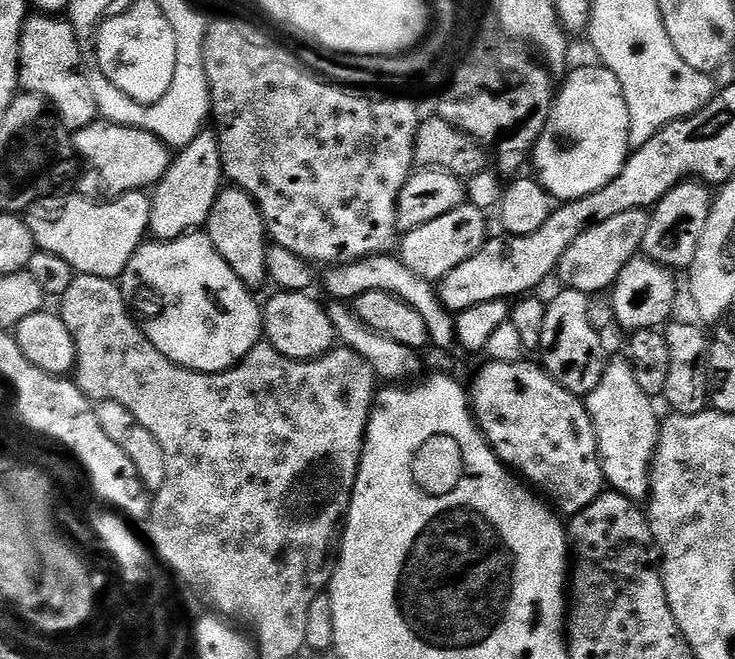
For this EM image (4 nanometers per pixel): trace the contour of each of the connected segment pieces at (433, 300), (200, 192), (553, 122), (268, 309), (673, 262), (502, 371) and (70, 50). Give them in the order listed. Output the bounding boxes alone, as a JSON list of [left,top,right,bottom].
[[322,254,457,348],[148,130,225,241],[530,67,630,201],[263,291,337,360],[642,182,713,269],[470,360,606,518],[20,14,96,133]]

